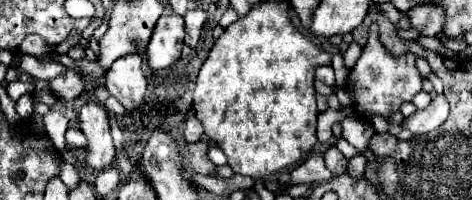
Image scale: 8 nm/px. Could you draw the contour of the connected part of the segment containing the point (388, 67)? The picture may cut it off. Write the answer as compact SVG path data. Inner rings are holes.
M372 23L370 25L370 35L368 35L368 43L362 49L362 55L358 57L356 65L352 67L348 85L350 85L350 97L352 103L356 107L356 111L362 115L362 111L366 109L366 93L370 93L370 119L374 113L380 113L384 117L388 117L392 111L400 109L402 101L410 101L418 91L422 91L422 77L414 65L416 57L412 53L406 55L392 55L388 49L384 49L384 45L380 43L380 31L378 25ZM356 85L356 89L352 89Z

